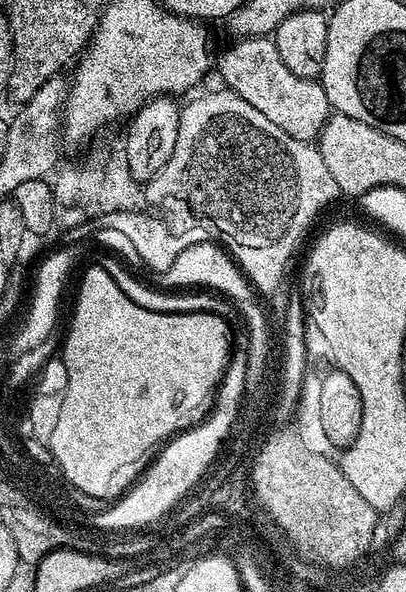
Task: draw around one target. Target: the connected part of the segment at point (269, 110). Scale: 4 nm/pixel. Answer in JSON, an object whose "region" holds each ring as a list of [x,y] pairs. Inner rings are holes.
{"region":[[[273,37],[265,38],[244,38],[234,42],[235,46],[230,46],[222,54],[222,59],[217,59],[216,66],[220,68],[220,74],[225,82],[225,87],[251,104],[258,112],[263,113],[272,124],[278,128],[283,128],[284,132],[298,139],[301,142],[315,141],[322,133],[323,125],[329,118],[332,107],[324,92],[322,85],[315,79],[302,78],[290,72],[284,65],[284,60],[280,60],[280,52],[276,52],[276,44]]]}

